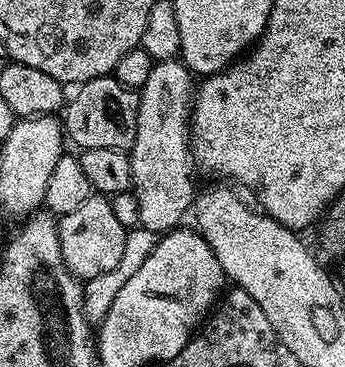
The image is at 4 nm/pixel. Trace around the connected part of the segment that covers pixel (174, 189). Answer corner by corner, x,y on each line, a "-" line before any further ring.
183,60
158,61
152,66
150,79
146,79
138,92
138,131
134,131
130,150
131,192
138,199
140,225
163,235
177,228
187,213
189,216
198,192
198,185
192,182
194,162
190,140
194,77

